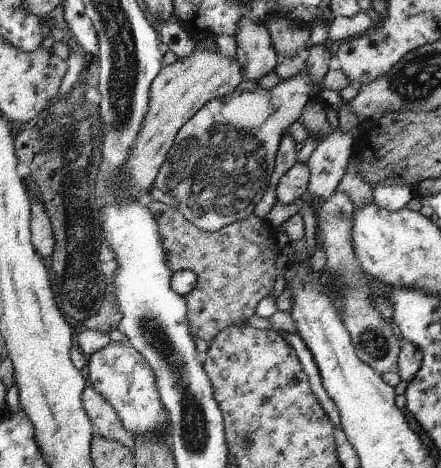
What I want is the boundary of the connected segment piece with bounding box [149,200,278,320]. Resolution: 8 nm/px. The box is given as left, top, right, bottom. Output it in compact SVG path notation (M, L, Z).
M159 201L149 202L149 211L154 217L154 220L158 225L158 232L162 236L164 241L164 249L166 258L169 259L169 267L172 271L177 270L193 270L197 274L196 288L186 295L187 305L192 316L198 316L198 318L212 318L216 314L222 314L222 308L220 308L220 302L222 300L230 300L230 302L236 302L238 310L242 308L242 314L246 308L250 308L250 312L246 314L252 316L258 302L264 298L264 296L270 294L270 290L274 288L276 284L276 274L278 270L274 268L274 256L272 256L272 234L270 234L270 228L264 224L264 219L258 218L252 214L241 221L233 222L226 225L224 228L217 231L205 231L197 227L193 222L185 217L176 208L170 207L165 203Z

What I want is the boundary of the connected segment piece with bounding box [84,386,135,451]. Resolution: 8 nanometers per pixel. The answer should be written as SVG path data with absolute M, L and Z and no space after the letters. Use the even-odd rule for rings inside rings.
M96 389L84 392L84 407L93 423L93 433L109 441L118 441L131 451L135 450L135 438L122 424L112 405Z

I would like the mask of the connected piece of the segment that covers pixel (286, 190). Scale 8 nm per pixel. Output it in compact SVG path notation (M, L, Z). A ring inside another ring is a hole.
M297 162L280 177L279 183L275 188L277 202L292 204L298 198L302 199L308 190L309 176L309 166Z

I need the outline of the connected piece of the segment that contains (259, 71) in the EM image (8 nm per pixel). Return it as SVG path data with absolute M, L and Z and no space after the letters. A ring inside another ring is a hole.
M244 18L234 37L237 42L236 59L241 66L244 81L257 82L275 70L278 55L264 24Z

